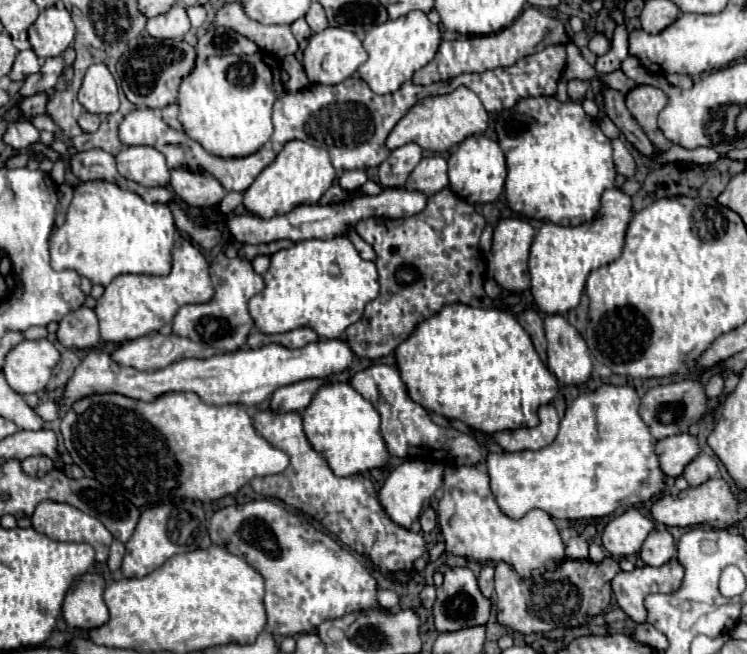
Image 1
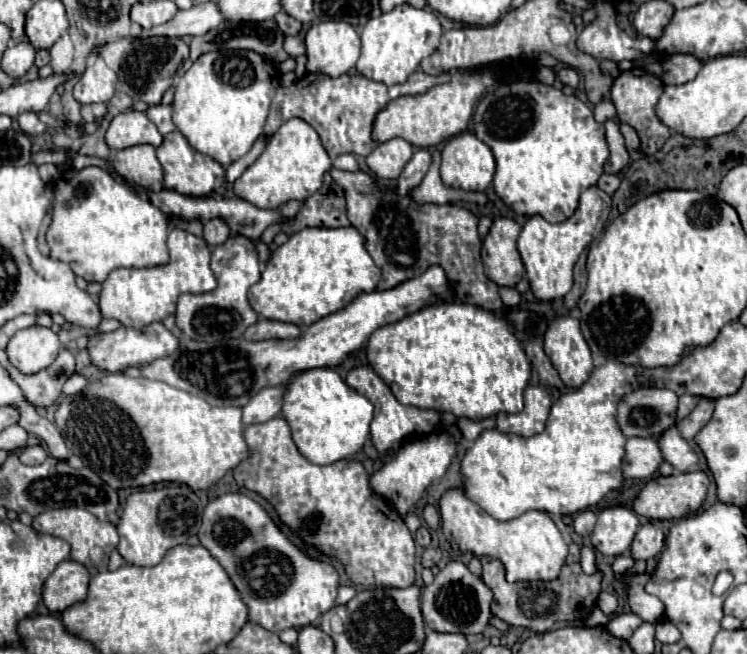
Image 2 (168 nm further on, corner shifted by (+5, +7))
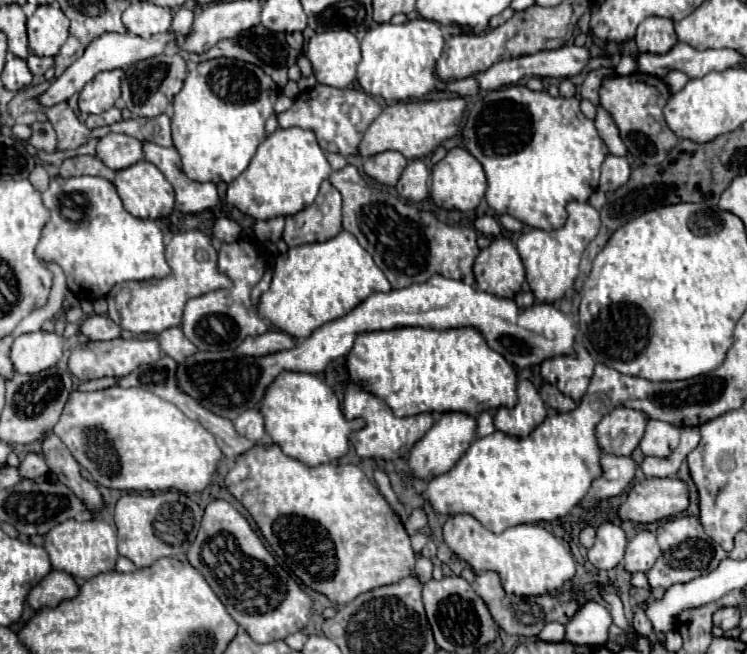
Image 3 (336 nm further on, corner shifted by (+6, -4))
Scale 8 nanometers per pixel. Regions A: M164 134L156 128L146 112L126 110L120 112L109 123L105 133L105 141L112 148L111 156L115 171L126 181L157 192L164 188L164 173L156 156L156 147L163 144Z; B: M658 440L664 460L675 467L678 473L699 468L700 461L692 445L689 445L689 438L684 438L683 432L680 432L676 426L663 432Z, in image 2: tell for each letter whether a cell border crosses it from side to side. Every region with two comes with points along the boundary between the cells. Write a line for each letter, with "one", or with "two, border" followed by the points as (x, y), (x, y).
A: two, border (156, 146), (150, 143), (139, 143), (116, 149), (113, 152)
B: one

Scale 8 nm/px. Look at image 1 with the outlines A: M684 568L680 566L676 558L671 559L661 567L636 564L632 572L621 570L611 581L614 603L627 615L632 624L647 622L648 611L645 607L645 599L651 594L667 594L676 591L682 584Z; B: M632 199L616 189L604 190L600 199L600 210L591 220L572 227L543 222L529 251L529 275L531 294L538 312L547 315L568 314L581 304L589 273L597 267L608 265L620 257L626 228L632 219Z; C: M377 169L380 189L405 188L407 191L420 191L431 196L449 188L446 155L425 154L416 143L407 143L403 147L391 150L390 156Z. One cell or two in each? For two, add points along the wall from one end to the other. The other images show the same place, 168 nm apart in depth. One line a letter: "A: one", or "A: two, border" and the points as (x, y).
A: one
B: one
C: two, border (425, 154), (409, 174), (404, 183), (405, 187)

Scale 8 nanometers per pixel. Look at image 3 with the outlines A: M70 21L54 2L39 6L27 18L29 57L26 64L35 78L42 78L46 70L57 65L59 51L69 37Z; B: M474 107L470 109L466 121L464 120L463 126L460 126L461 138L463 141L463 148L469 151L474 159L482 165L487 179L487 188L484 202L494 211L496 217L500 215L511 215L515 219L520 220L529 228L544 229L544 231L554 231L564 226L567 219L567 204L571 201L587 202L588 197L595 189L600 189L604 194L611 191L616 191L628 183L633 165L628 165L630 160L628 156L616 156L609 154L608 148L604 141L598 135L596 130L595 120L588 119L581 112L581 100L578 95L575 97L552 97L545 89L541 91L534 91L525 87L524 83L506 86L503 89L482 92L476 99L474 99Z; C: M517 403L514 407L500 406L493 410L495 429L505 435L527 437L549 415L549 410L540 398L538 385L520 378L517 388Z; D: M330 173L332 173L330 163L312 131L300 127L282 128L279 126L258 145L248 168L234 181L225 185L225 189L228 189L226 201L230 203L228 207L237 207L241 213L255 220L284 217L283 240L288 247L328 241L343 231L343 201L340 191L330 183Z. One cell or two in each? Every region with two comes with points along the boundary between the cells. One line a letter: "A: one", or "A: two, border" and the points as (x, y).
A: two, border (29, 52), (34, 52), (40, 56), (57, 57)
B: two, border (608, 153), (600, 165), (597, 187)
C: one
D: two, border (328, 180), (326, 179), (318, 187), (316, 196), (308, 206), (284, 217)

